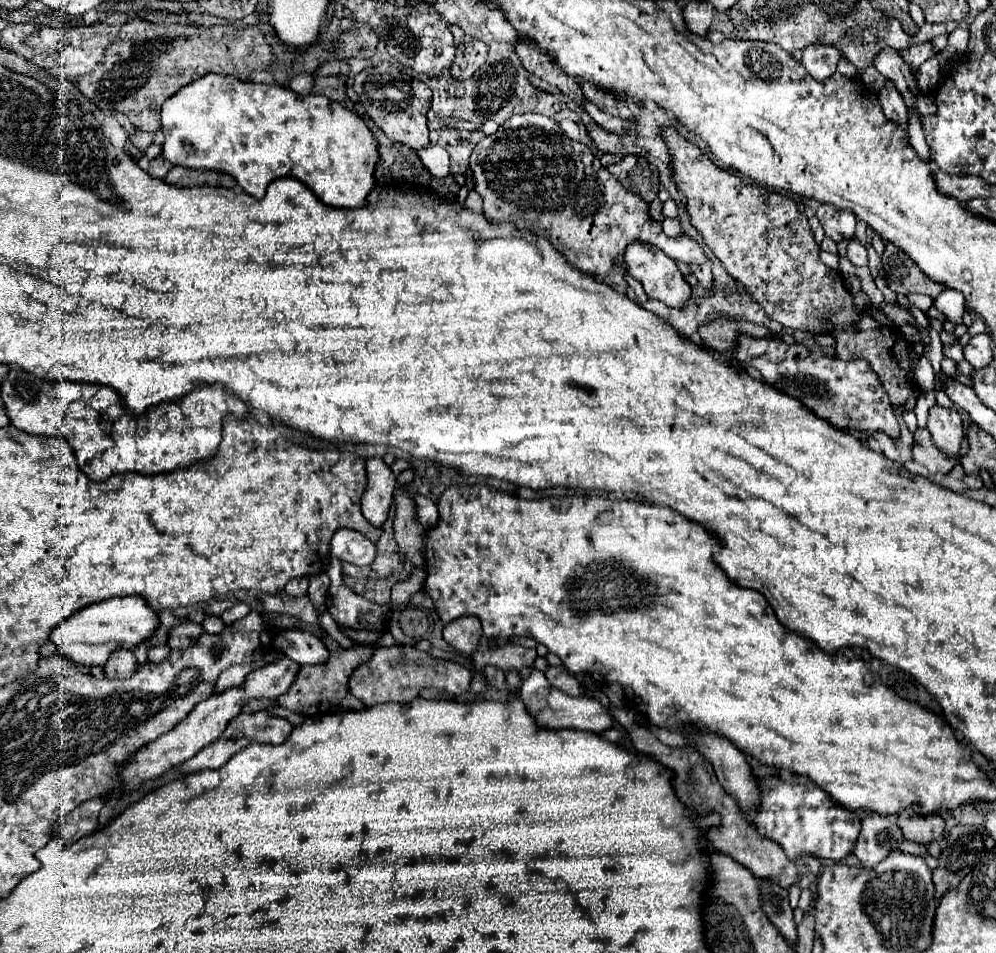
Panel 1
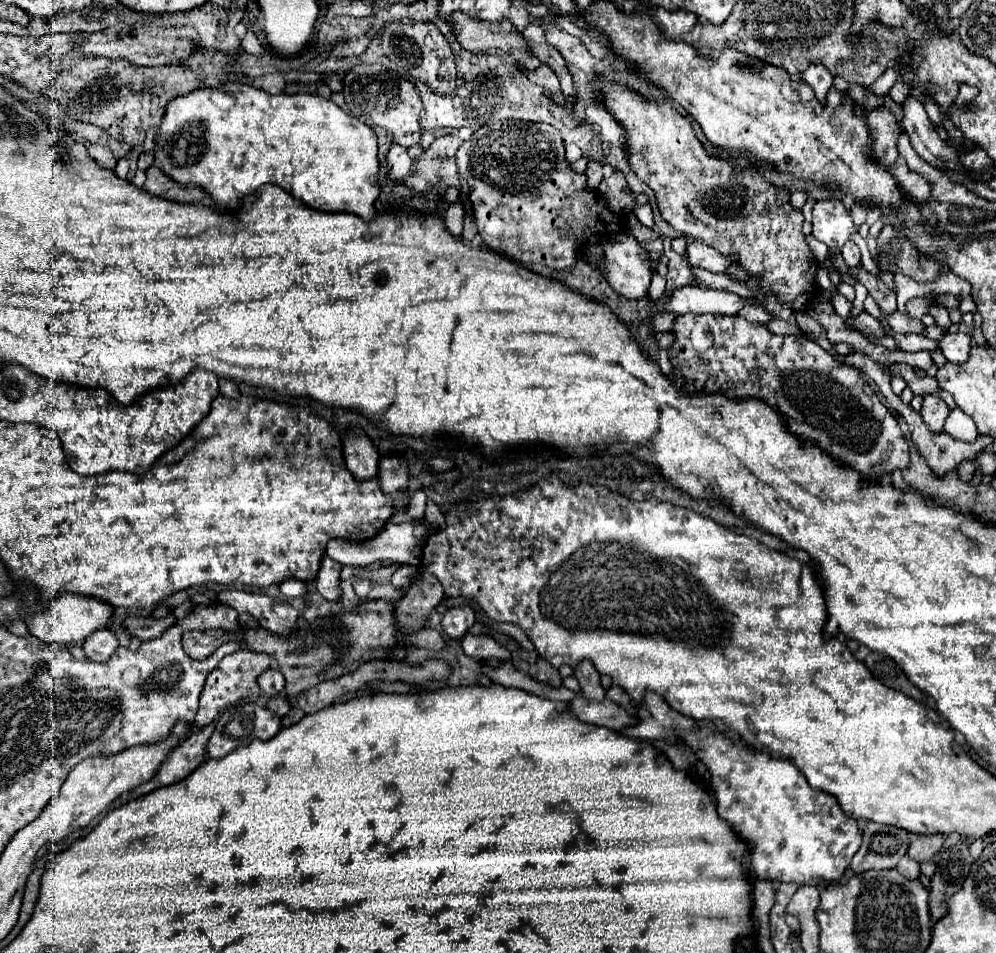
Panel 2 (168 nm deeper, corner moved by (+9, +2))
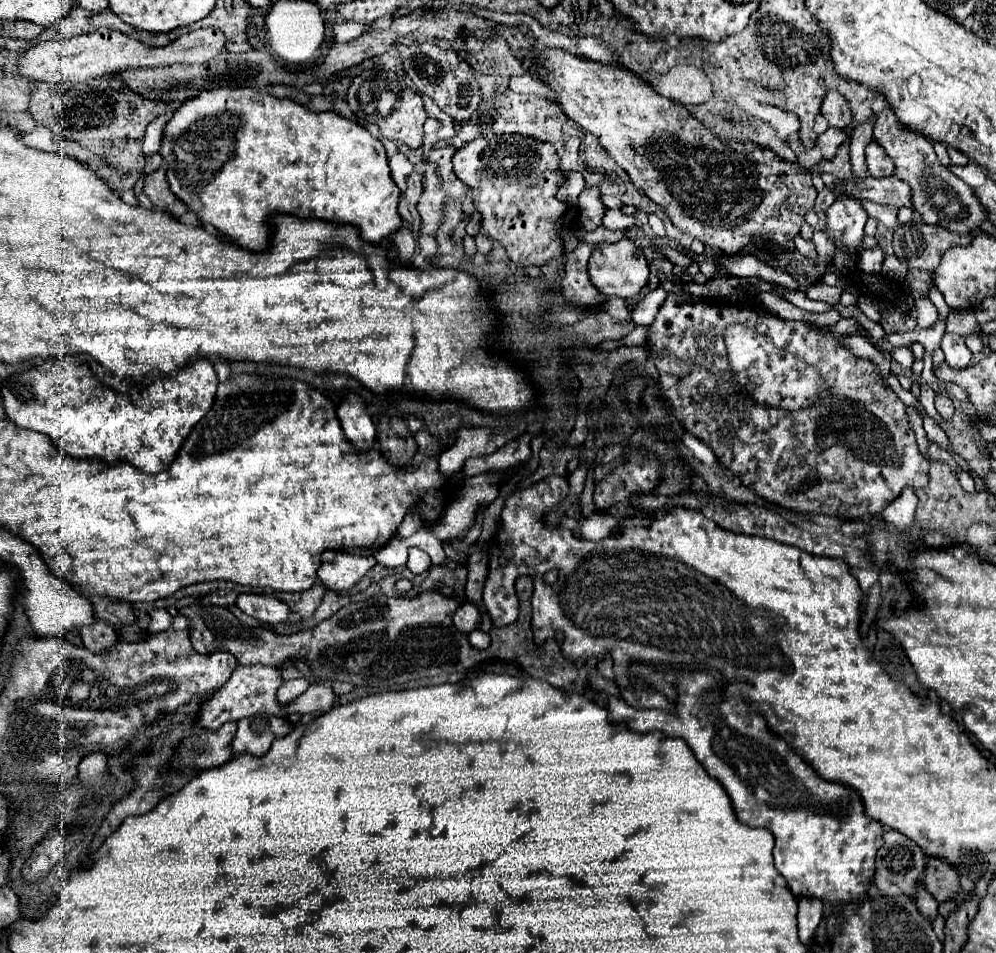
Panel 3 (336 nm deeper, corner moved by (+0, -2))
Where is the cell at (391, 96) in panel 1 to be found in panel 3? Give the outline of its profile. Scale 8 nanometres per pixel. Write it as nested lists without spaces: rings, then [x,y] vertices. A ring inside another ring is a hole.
[[[363,71],[361,75],[353,77],[351,87],[347,91],[347,103],[359,119],[377,125],[387,139],[401,141],[411,149],[421,147],[421,143],[423,143],[423,123],[427,119],[427,113],[423,109],[421,95],[417,91],[413,91],[403,77],[379,79],[371,71]]]

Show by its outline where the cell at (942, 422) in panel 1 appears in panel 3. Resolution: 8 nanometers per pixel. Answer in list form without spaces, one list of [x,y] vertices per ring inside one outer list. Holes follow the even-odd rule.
[[[939,393],[935,397],[935,407],[937,407],[937,411],[939,411],[939,415],[941,415],[943,421],[949,421],[953,417],[953,413],[955,413],[955,407],[953,407],[953,401],[951,401],[949,395],[941,395]]]

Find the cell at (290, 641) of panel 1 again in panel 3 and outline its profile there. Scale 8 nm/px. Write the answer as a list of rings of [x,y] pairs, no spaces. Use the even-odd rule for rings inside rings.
[[[241,593],[237,597],[237,607],[243,613],[247,613],[263,623],[283,623],[291,615],[291,609],[287,603],[283,603],[277,597],[269,597],[269,595]]]

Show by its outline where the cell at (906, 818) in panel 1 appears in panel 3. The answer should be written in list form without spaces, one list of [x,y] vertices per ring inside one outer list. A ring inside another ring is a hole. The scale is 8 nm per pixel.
[[[927,857],[927,869],[925,869],[925,889],[941,903],[957,895],[959,891],[959,873],[953,865],[947,865],[947,861],[939,857]]]

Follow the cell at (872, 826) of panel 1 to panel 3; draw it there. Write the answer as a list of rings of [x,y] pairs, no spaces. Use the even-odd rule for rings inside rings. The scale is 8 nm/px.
[[[887,829],[883,833],[883,845],[877,853],[877,861],[875,861],[875,887],[883,893],[883,895],[909,895],[915,897],[915,883],[919,879],[923,879],[923,869],[925,869],[925,853],[923,849],[919,849],[919,845],[915,845],[915,841],[911,841],[909,837],[905,837],[903,833],[895,831],[895,829]]]

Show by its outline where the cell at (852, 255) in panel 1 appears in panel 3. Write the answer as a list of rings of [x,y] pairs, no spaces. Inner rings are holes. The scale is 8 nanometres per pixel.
[[[877,245],[875,249],[865,249],[859,253],[857,269],[861,269],[863,273],[869,273],[869,275],[879,275],[881,263],[883,263],[883,249]]]

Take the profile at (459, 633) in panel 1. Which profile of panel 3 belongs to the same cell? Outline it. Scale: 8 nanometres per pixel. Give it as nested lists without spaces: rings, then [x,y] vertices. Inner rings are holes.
[[[463,603],[453,615],[453,623],[461,633],[471,633],[473,629],[479,627],[481,613],[473,603]]]

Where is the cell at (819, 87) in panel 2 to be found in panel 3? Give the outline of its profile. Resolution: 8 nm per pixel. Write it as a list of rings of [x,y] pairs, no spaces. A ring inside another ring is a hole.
[[[835,89],[827,91],[823,105],[821,105],[821,113],[829,121],[829,125],[833,125],[833,127],[847,127],[853,119],[847,99],[843,95],[835,93]]]

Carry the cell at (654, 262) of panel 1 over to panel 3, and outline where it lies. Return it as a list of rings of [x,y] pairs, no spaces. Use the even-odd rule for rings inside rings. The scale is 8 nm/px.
[[[621,239],[617,243],[601,243],[599,249],[593,251],[589,257],[589,277],[593,285],[607,297],[623,297],[623,299],[635,299],[641,289],[649,283],[649,263],[639,247],[631,239]]]

